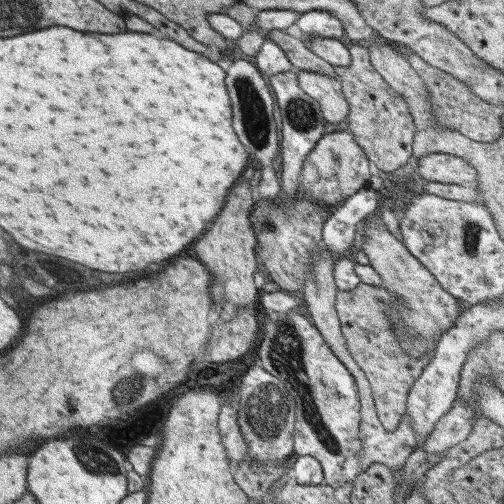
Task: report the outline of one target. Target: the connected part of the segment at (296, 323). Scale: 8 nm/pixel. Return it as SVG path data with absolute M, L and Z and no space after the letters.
M267 311L267 319L263 323L263 340L257 348L261 360L259 366L272 375L277 375L285 382L289 392L296 400L295 453L301 456L313 456L324 468L324 483L333 488L343 486L346 482L356 480L361 473L358 463L358 452L362 450L362 442L358 437L360 430L360 404L354 378L345 368L342 360L329 348L317 325L313 326L305 316L296 312Z

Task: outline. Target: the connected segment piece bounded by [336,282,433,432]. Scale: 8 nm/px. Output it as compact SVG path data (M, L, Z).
M359 283L353 290L338 289L337 310L345 335L345 345L351 358L369 381L372 399L379 422L391 432L403 420L410 386L425 369L433 350L421 357L410 357L397 344L393 335L393 322L388 317L388 306L396 306L396 296L383 287Z

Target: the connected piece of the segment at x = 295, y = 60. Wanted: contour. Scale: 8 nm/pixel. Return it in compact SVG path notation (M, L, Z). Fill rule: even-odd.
M272 29L267 37L276 42L287 53L289 61L297 70L317 72L317 74L340 80L336 67L313 52L303 39L294 38L281 29Z

